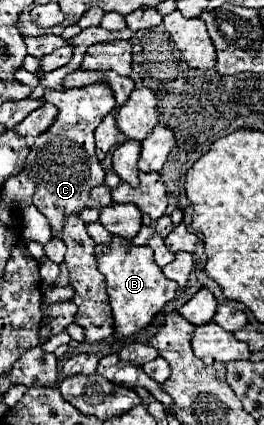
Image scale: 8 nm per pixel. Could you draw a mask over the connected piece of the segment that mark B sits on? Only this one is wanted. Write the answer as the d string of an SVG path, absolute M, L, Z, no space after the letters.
M115 238L111 246L95 246L97 264L107 280L109 304L113 310L113 332L117 338L129 338L151 324L155 314L175 298L177 282L165 278L155 264L153 250L149 246L135 246L131 240Z

